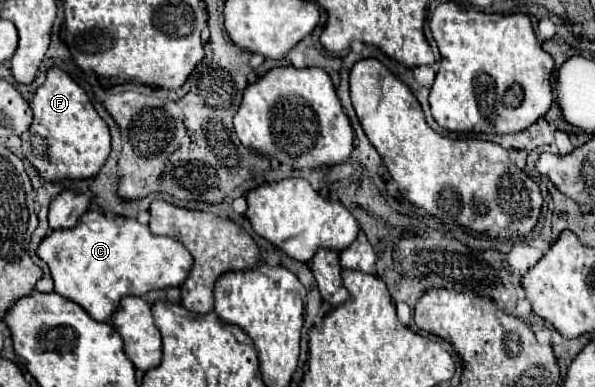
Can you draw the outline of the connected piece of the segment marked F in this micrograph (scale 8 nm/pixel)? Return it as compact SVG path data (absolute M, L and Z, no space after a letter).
M59 67L47 71L45 83L31 99L33 123L21 135L23 155L45 181L91 179L99 173L111 151L107 123L97 115L85 91Z

